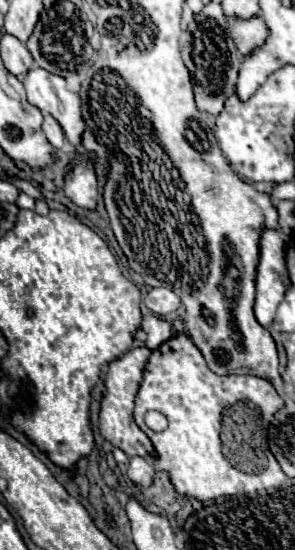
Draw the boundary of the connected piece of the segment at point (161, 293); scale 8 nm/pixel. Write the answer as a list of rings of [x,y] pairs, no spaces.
[[[151,288],[143,302],[157,316],[171,316],[181,306],[179,296],[175,292],[171,292],[169,288]]]

